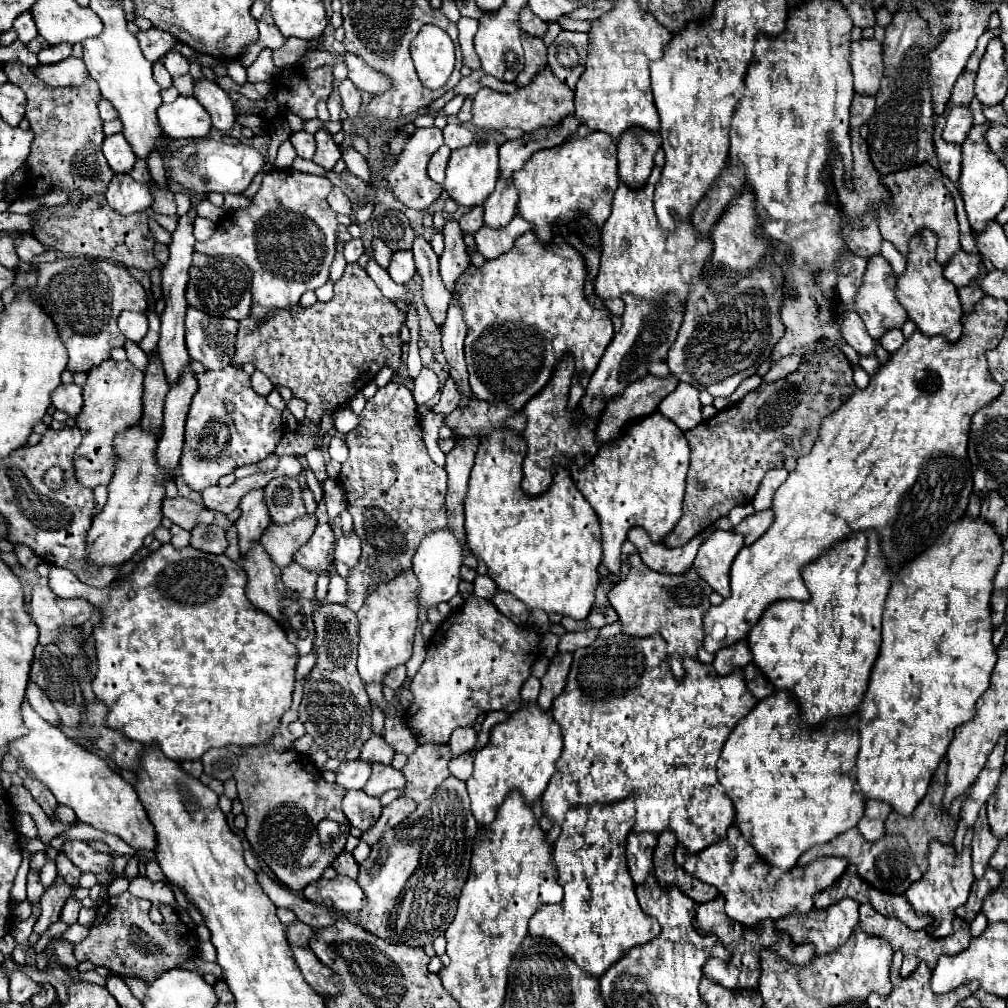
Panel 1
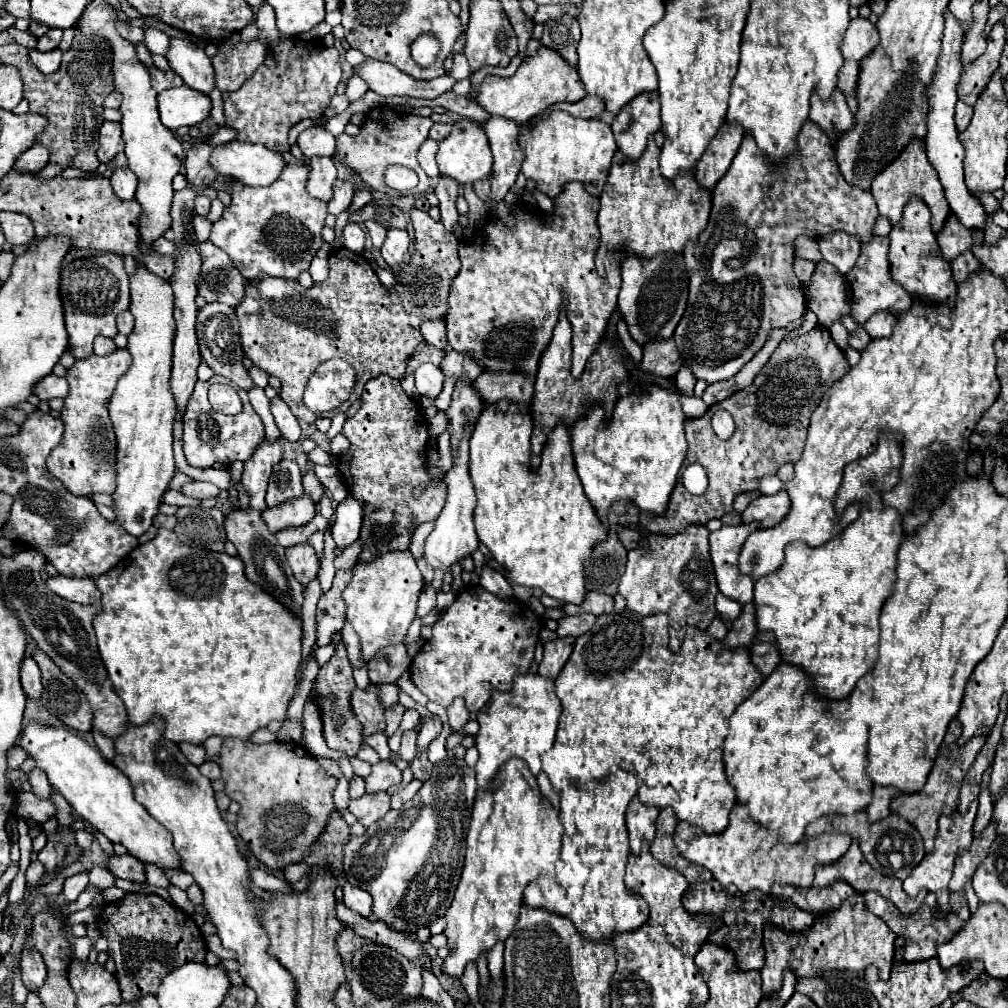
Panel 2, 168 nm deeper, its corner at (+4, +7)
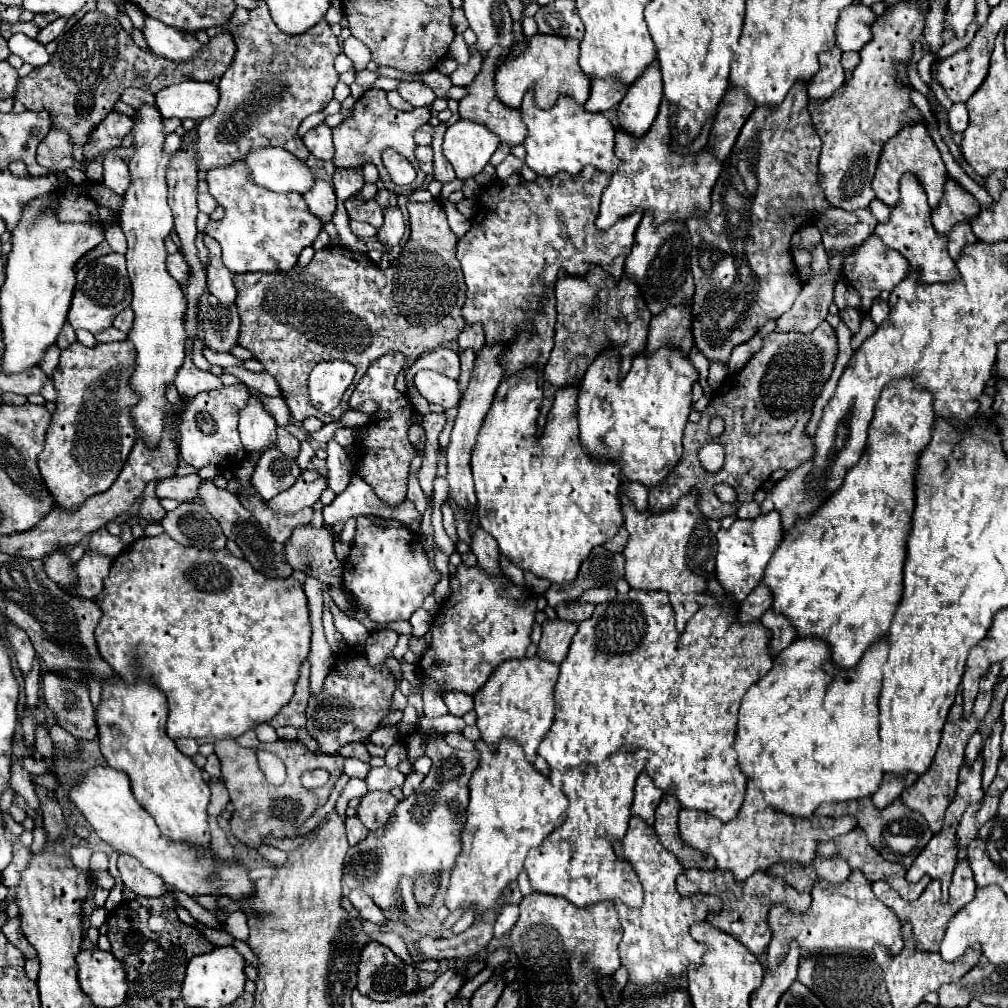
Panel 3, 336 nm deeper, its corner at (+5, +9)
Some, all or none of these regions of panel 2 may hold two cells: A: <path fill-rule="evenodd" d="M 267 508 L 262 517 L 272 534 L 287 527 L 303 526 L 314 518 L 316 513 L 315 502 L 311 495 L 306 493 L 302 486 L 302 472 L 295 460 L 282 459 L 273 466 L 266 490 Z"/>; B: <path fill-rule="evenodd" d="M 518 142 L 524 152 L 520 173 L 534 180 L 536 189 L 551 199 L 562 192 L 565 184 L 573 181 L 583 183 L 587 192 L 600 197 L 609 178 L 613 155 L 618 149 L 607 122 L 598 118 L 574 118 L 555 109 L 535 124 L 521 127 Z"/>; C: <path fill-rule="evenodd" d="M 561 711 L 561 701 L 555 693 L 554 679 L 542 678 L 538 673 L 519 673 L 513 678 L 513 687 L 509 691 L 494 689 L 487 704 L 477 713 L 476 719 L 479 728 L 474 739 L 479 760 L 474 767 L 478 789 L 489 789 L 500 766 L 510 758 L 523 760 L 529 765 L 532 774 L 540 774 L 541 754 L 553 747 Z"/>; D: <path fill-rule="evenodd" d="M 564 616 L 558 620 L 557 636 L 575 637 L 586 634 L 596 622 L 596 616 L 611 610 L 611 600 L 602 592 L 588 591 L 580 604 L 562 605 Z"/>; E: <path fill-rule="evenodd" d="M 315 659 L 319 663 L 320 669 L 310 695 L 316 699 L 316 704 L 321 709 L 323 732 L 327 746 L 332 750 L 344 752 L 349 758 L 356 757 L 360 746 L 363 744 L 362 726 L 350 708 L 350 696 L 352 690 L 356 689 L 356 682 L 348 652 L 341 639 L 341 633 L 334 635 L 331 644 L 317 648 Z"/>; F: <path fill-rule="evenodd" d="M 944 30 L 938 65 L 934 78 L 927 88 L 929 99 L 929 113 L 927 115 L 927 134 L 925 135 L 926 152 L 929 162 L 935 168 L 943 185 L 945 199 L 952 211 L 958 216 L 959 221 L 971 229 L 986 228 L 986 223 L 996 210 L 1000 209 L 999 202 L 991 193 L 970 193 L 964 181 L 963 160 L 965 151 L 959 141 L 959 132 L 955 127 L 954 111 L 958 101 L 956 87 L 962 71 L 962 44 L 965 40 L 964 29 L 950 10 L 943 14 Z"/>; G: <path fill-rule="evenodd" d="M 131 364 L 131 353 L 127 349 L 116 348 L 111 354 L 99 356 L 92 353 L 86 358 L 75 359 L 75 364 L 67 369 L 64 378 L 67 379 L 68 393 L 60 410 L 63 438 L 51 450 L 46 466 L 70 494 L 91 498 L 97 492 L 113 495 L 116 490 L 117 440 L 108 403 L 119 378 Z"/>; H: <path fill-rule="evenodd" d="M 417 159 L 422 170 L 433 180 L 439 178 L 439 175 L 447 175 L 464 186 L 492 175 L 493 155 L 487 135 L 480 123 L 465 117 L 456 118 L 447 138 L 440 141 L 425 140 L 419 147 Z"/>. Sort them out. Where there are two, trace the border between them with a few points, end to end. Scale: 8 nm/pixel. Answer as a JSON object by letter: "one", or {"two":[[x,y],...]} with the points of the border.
{"A":{"two":[[305,492],[286,500],[268,507]]},"B":"one","C":"one","D":{"two":[[564,615],[591,612],[595,616]]},"E":{"two":[[332,643],[335,649],[333,654],[326,662],[319,666]]},"F":{"two":[[972,193],[981,204],[989,215]]},"G":"one","H":{"two":[[438,141],[435,160],[440,174]]}}

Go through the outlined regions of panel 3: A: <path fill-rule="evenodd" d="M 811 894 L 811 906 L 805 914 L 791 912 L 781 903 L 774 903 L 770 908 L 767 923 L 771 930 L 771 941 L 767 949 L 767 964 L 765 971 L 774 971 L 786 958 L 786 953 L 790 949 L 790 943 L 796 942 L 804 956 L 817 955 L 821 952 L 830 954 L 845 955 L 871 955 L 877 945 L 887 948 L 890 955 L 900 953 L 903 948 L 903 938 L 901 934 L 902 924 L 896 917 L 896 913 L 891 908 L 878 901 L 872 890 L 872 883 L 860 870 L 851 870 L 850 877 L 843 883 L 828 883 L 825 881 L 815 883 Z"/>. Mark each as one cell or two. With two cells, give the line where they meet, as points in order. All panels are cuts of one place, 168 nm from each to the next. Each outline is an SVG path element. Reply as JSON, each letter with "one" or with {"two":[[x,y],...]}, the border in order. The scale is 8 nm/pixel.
{"A":"one"}

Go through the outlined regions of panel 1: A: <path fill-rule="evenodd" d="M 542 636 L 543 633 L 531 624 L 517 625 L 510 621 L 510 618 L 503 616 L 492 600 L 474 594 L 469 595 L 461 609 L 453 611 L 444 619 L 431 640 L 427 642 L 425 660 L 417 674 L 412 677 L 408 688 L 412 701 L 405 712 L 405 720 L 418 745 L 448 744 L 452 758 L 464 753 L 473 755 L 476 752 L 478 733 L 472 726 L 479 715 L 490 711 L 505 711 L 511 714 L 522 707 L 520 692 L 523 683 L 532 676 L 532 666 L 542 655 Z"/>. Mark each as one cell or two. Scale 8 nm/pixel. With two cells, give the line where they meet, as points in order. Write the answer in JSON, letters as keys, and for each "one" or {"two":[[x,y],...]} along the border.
{"A":{"two":[[471,727],[458,727],[448,738],[448,743]]}}

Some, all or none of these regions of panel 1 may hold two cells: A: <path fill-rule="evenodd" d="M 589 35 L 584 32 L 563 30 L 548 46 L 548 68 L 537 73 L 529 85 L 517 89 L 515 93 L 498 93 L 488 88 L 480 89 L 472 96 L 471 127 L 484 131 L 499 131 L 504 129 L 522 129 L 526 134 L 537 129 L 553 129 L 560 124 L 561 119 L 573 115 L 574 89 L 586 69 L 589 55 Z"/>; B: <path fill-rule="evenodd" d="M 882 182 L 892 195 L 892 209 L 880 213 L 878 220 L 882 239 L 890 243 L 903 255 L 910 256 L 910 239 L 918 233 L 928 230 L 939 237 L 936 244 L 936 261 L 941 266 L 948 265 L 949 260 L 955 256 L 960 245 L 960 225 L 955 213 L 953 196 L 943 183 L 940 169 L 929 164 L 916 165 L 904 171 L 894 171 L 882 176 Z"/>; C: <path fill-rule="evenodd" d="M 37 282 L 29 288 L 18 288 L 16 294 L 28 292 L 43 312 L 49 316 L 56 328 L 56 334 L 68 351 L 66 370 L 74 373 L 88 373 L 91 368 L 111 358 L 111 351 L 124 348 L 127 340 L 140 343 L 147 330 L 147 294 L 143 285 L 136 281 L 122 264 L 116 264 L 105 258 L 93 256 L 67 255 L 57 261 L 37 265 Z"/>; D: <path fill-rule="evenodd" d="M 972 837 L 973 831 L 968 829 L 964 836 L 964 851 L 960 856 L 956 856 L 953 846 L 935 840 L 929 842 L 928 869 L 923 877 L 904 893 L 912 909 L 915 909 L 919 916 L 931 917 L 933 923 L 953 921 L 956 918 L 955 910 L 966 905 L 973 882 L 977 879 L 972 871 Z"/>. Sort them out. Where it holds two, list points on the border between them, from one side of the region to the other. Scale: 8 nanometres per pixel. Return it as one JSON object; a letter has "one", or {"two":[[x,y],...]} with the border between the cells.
{"A":{"two":[[547,68],[560,80],[573,90]]},"B":"one","C":{"two":[[144,312],[124,310],[118,316],[117,326],[120,332],[128,339]]},"D":"one"}

